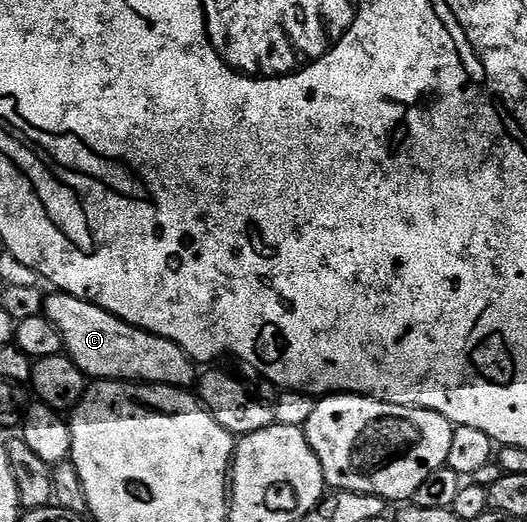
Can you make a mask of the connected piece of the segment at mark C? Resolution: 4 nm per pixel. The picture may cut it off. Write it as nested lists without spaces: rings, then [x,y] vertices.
[[[51,292],[46,295],[43,314],[54,324],[57,332],[61,332],[63,349],[67,357],[73,360],[73,364],[77,364],[77,368],[81,368],[81,372],[86,374],[88,379],[118,380],[180,388],[191,388],[196,385],[196,363],[191,361],[190,356],[180,346],[173,344],[173,340],[130,326],[125,320],[121,320],[116,314],[110,314],[108,310],[103,310],[100,306],[94,306],[93,303],[81,300],[72,294]]]

